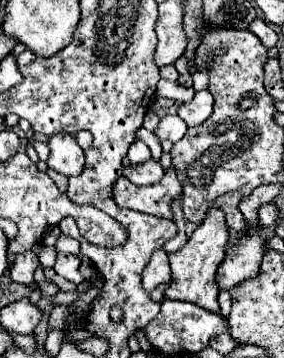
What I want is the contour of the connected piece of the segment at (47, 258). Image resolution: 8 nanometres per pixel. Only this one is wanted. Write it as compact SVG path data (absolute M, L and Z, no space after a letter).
M44 247L39 254L39 261L44 268L53 268L57 251L55 247Z

